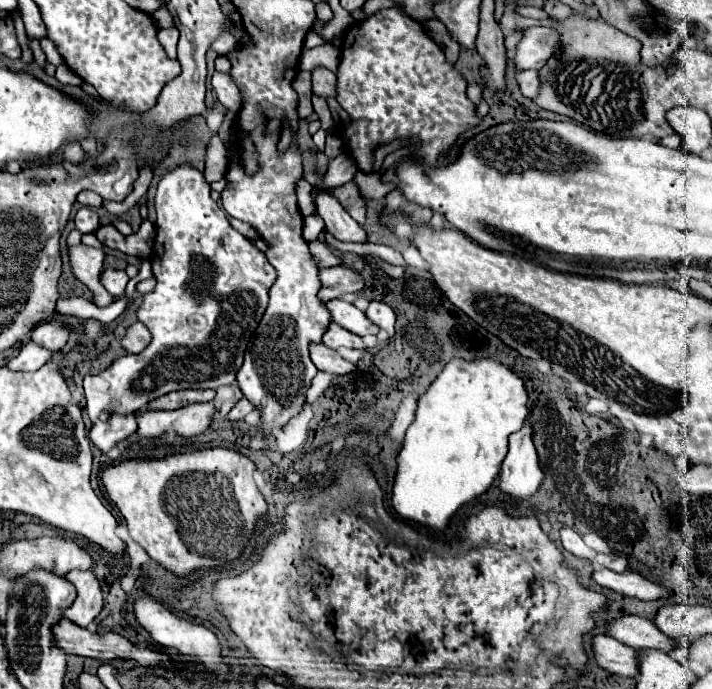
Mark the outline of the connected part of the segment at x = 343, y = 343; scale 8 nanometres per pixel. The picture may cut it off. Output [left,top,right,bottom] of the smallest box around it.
[324,323,366,349]

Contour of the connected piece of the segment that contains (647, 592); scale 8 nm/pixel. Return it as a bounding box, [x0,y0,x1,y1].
[594,569,670,601]

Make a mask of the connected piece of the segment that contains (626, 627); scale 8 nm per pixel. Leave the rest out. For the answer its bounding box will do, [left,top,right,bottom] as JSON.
[608,615,690,651]

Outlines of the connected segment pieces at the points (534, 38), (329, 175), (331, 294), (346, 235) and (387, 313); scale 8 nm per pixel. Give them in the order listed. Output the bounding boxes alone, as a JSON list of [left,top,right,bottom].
[[514,27,560,71],[324,155,356,189],[320,267,364,301],[314,189,366,243],[366,301,396,337]]

